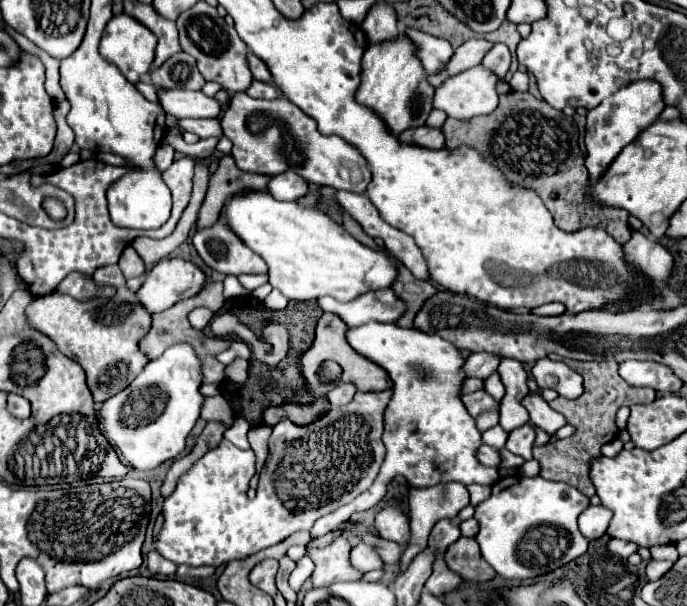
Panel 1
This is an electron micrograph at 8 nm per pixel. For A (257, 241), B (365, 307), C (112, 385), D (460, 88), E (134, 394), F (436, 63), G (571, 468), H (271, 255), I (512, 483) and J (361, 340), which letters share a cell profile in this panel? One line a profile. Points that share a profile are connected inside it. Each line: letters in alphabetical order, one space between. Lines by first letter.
A H
B
C
D
E
F
G
I
J

